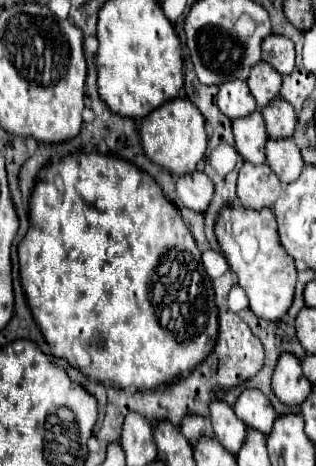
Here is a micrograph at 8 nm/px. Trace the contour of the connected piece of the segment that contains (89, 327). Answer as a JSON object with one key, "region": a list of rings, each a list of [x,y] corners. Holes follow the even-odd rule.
{"region":[[[73,152],[53,164],[47,164],[39,170],[39,178],[35,182],[29,206],[29,230],[19,244],[19,264],[21,264],[21,284],[27,296],[27,304],[31,314],[41,328],[51,356],[67,360],[71,366],[79,368],[87,378],[103,382],[103,384],[119,384],[123,388],[157,388],[169,382],[173,376],[193,370],[199,362],[203,362],[215,346],[217,340],[217,306],[215,292],[211,286],[211,278],[207,276],[197,244],[185,226],[179,210],[163,196],[159,184],[143,170],[139,170],[133,162],[105,156],[99,152]],[[81,344],[81,352],[87,354],[87,360],[79,360],[77,346]]]}

